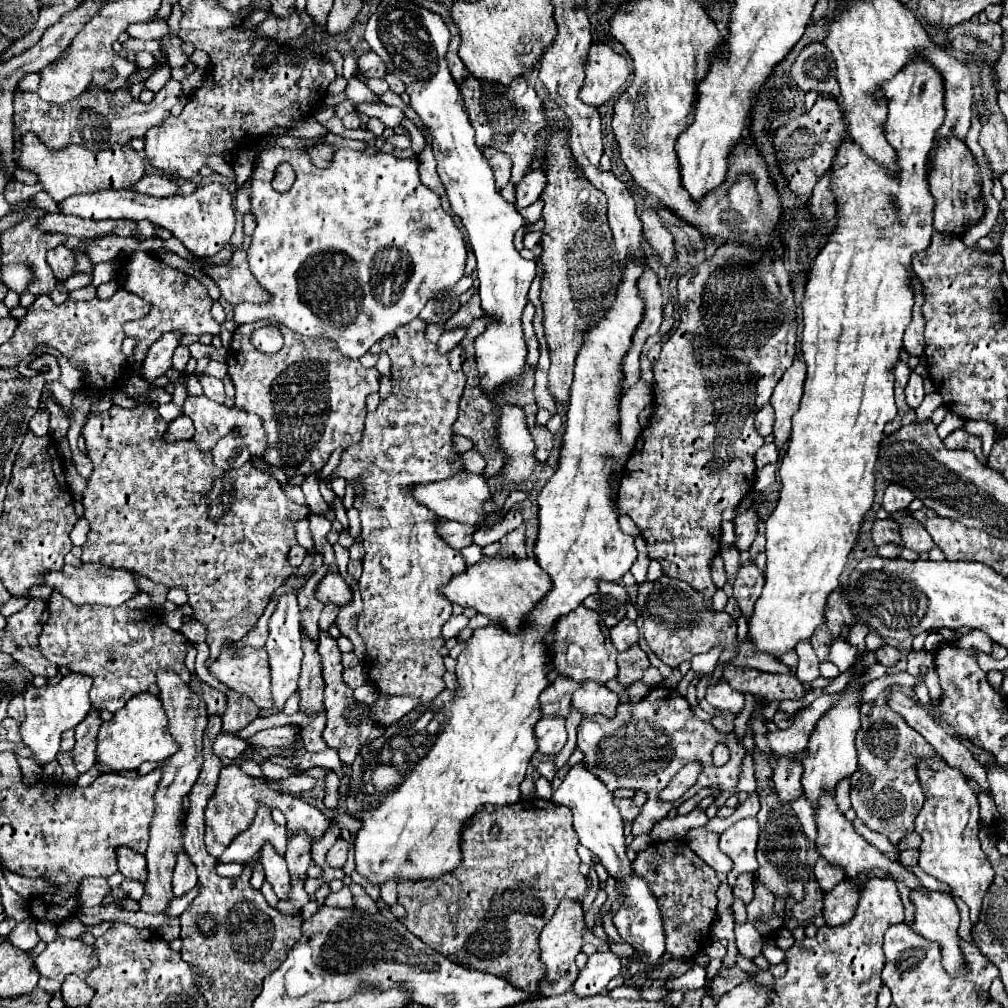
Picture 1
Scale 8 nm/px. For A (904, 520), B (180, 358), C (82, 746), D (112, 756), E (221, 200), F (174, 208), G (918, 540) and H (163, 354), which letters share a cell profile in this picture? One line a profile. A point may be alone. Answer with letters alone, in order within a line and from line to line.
A G
B
C
D
E F
H

